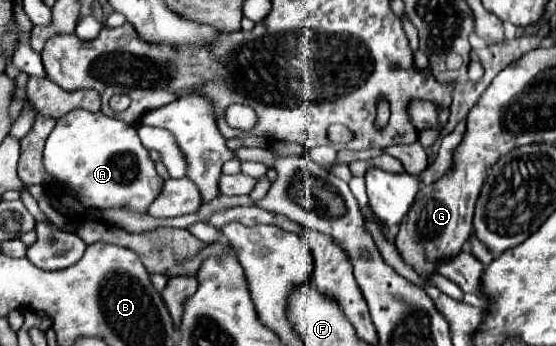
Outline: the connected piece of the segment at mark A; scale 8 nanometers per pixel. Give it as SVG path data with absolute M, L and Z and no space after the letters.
M84 109L70 111L68 115L58 119L58 123L44 147L44 167L52 175L52 179L72 185L80 195L80 203L88 209L128 207L132 211L146 213L146 207L156 199L156 195L160 193L160 187L164 183L164 179L156 173L156 167L148 155L148 149L140 143L136 127L132 127L120 119L106 117L104 113L92 113L92 111L84 111Z

